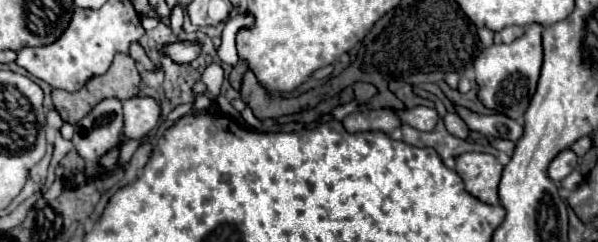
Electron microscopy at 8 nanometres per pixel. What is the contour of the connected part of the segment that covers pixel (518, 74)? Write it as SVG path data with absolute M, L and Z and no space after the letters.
M530 24L524 36L510 44L494 44L478 54L474 60L474 72L478 82L478 98L484 106L500 110L508 118L522 120L540 78L542 68L542 26Z

